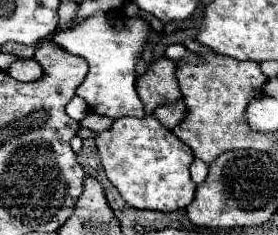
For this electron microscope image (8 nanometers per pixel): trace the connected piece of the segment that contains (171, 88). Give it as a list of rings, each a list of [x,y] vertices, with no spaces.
[[[160,58],[138,78],[136,92],[144,102],[146,114],[152,114],[162,104],[182,100],[174,72],[176,64],[168,58]]]

